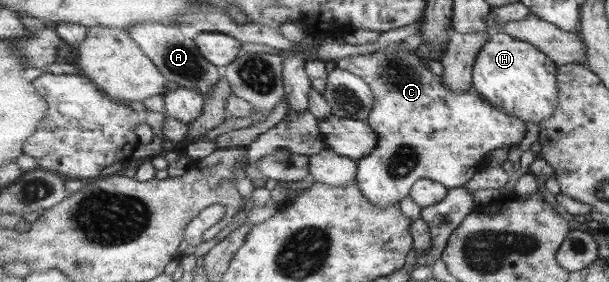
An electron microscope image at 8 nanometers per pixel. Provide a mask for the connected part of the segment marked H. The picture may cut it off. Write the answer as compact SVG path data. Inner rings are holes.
M491 33L474 63L473 85L494 108L500 108L524 122L540 125L540 122L554 115L554 110L558 108L558 67L556 62L535 45L507 33Z

